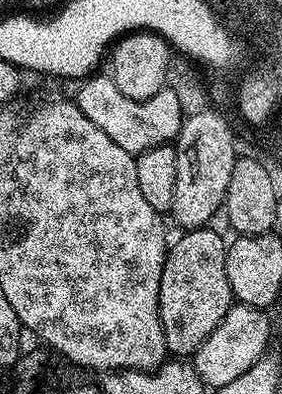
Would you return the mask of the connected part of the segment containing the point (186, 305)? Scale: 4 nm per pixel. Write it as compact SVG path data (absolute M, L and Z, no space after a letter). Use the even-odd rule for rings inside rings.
M213 226L204 228L191 228L180 233L177 241L168 245L165 253L163 274L159 278L159 318L163 326L166 353L177 358L189 358L203 346L205 339L223 322L227 310L233 307L235 301L231 282L227 282L227 262L225 249L227 240L224 240Z

